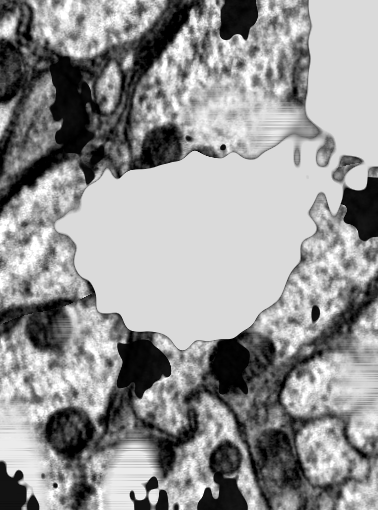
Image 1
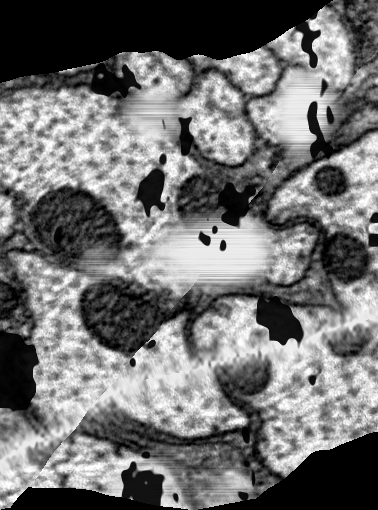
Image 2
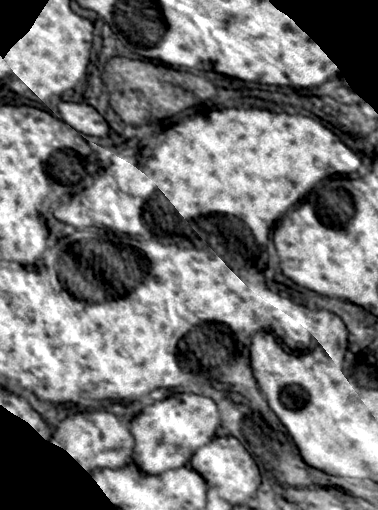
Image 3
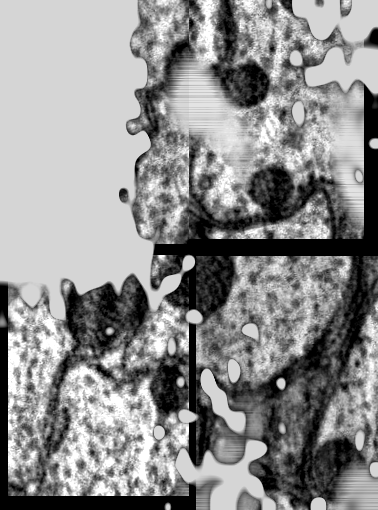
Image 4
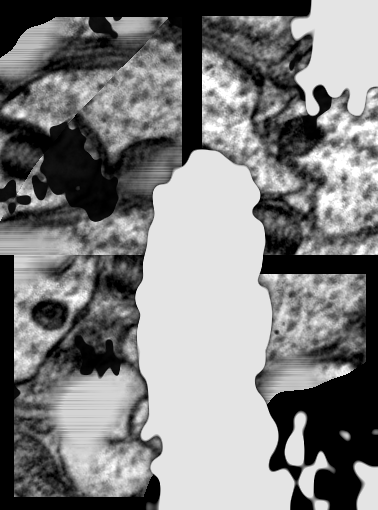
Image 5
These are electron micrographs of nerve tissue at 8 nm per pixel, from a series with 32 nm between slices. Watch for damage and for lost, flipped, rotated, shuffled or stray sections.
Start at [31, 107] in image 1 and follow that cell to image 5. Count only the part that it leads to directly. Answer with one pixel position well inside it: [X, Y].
[269, 26]

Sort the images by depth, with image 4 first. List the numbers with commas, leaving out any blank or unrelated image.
4, 5, 1, 3, 2

